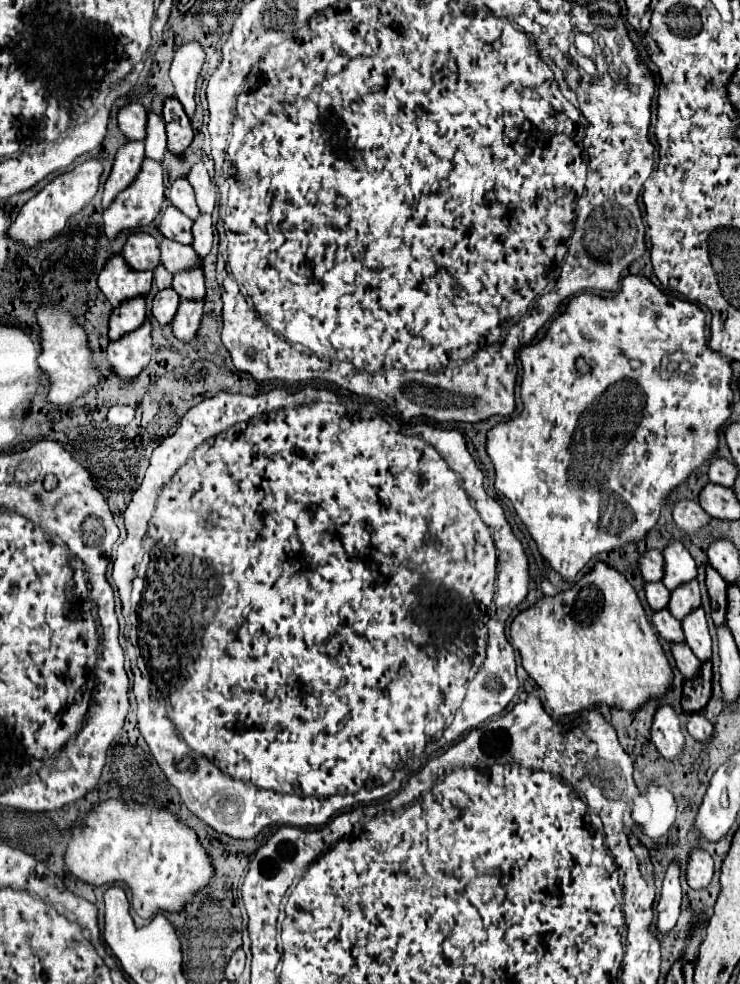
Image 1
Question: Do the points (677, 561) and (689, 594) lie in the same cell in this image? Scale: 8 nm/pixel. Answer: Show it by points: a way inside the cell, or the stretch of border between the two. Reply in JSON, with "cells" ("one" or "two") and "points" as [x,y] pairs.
{"cells":"two","points":[[670,591],[674,591],[675,588],[682,586],[684,583],[690,583],[691,580],[696,579]]}

